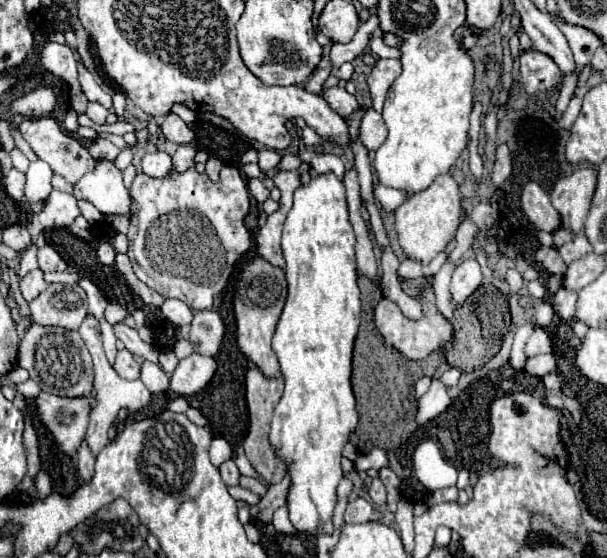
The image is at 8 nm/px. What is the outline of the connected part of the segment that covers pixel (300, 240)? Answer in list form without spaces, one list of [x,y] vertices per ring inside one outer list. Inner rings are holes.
[[[326,172],[312,176],[312,180],[294,192],[294,206],[284,222],[282,232],[282,254],[286,260],[286,282],[288,298],[282,316],[272,338],[272,348],[280,360],[286,386],[284,394],[274,408],[270,442],[278,456],[286,460],[292,476],[288,490],[290,520],[298,532],[316,534],[316,526],[322,522],[324,532],[332,532],[332,512],[336,506],[336,486],[342,478],[342,448],[348,442],[350,432],[358,424],[356,400],[350,388],[352,372],[352,344],[360,326],[360,290],[356,284],[356,254],[354,254],[354,230],[348,216],[346,188],[344,182],[334,174]]]

